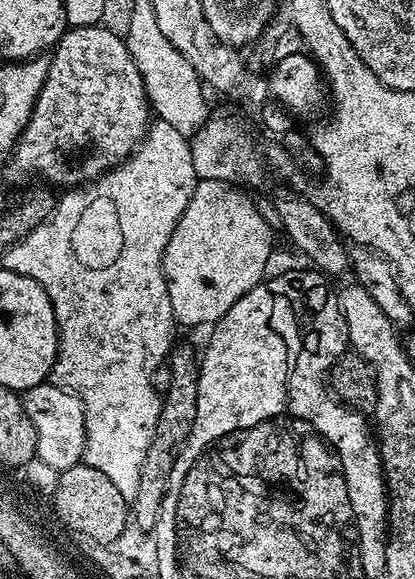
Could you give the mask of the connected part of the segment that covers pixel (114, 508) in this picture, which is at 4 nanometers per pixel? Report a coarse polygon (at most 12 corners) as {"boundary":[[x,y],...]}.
{"boundary":[[84,461],[58,472],[53,511],[90,541],[127,534],[128,501]]}

